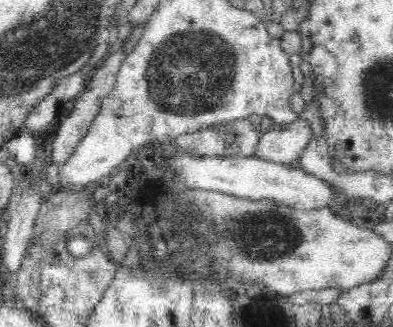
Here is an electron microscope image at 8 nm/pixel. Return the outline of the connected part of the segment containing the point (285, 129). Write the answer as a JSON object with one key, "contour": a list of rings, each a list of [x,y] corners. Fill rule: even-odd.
{"contour":[[[306,120],[273,125],[268,132],[261,133],[254,154],[264,160],[290,164],[304,152],[313,136],[310,124]]]}

